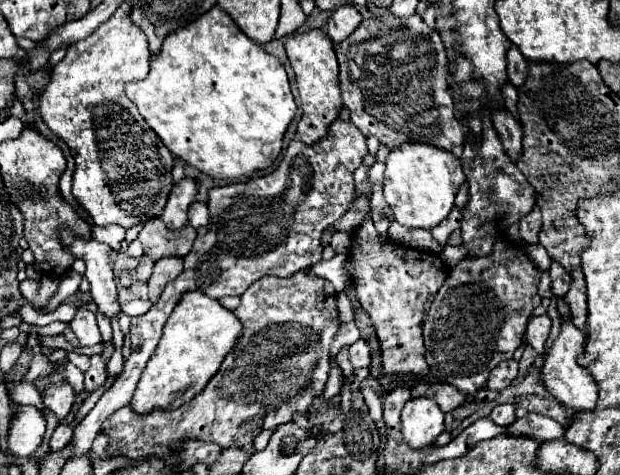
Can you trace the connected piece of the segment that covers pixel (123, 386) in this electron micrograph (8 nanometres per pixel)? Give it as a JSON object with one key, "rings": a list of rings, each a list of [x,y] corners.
{"rings":[[[338,118],[330,126],[329,138],[322,142],[316,142],[314,146],[300,140],[290,142],[280,166],[272,174],[218,186],[208,192],[212,222],[208,228],[198,230],[192,252],[184,256],[184,272],[180,278],[168,282],[164,294],[148,314],[132,318],[132,352],[114,386],[104,392],[98,404],[76,426],[70,442],[70,458],[86,456],[102,422],[118,408],[128,406],[140,374],[158,346],[162,328],[182,294],[200,290],[210,298],[242,296],[244,290],[262,276],[286,278],[322,260],[322,232],[350,210],[354,200],[352,174],[366,154],[366,136],[352,122]]]}

